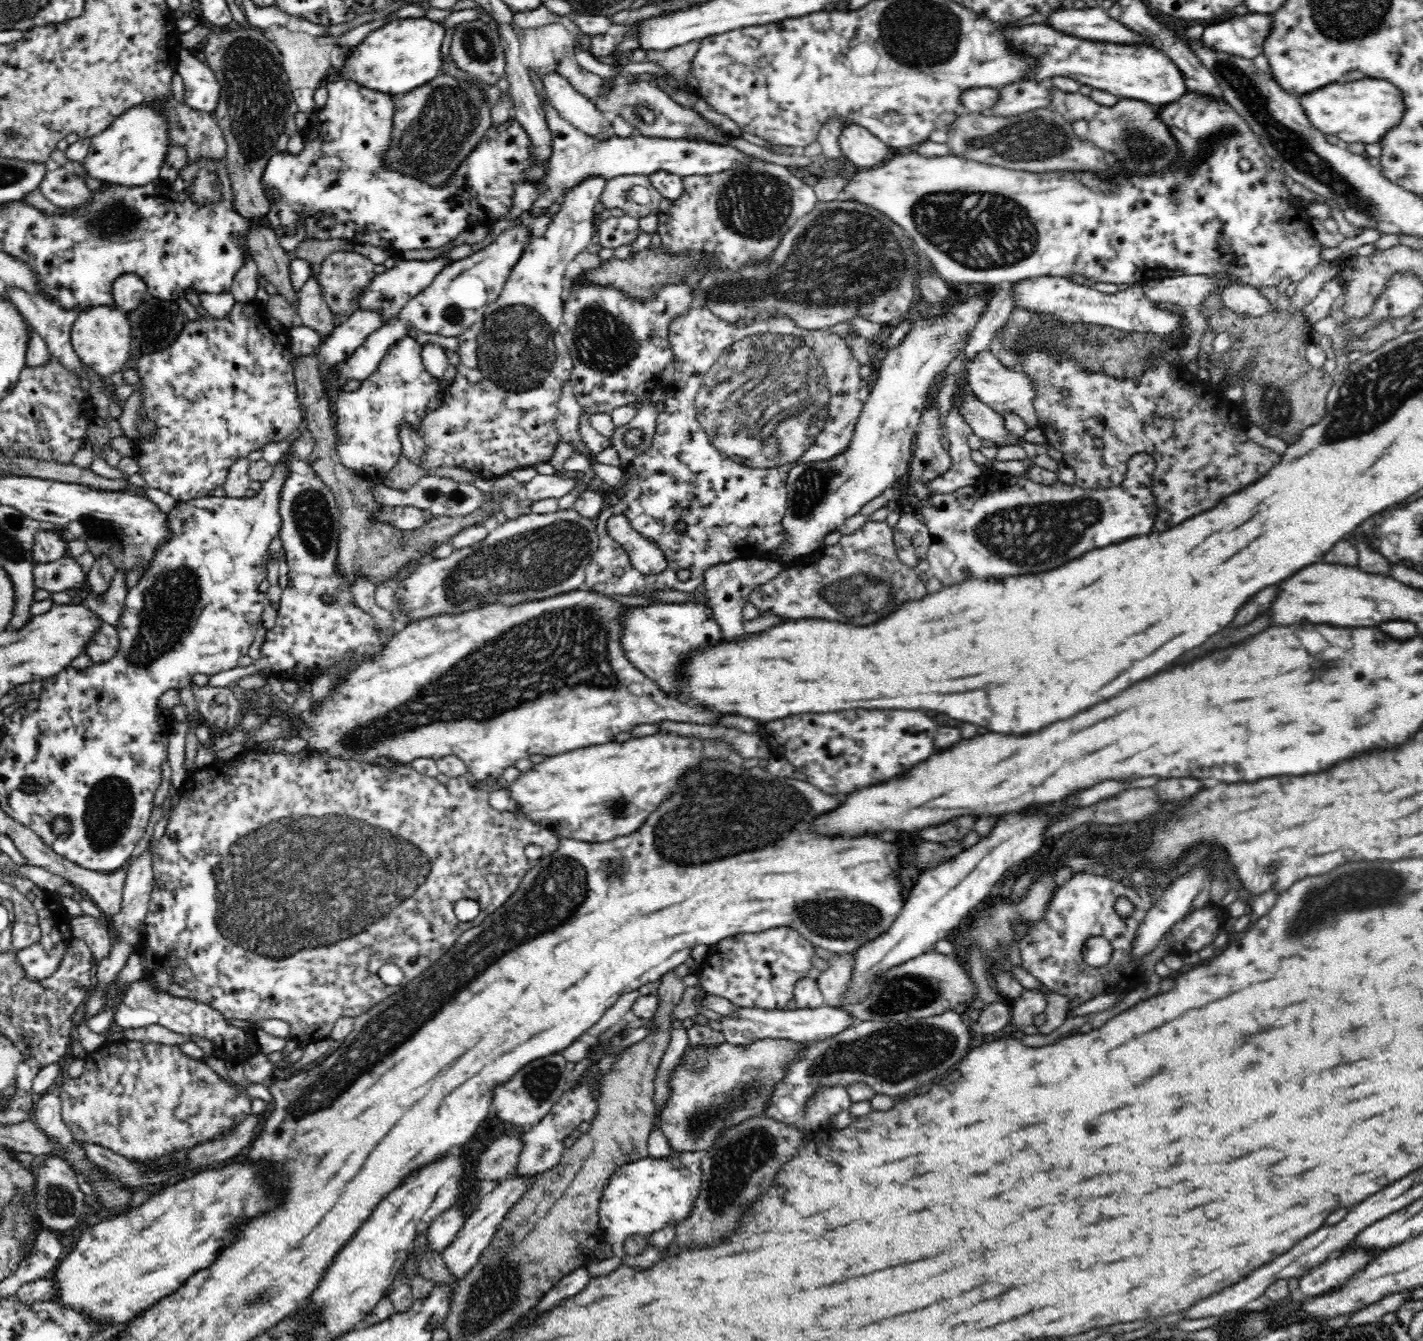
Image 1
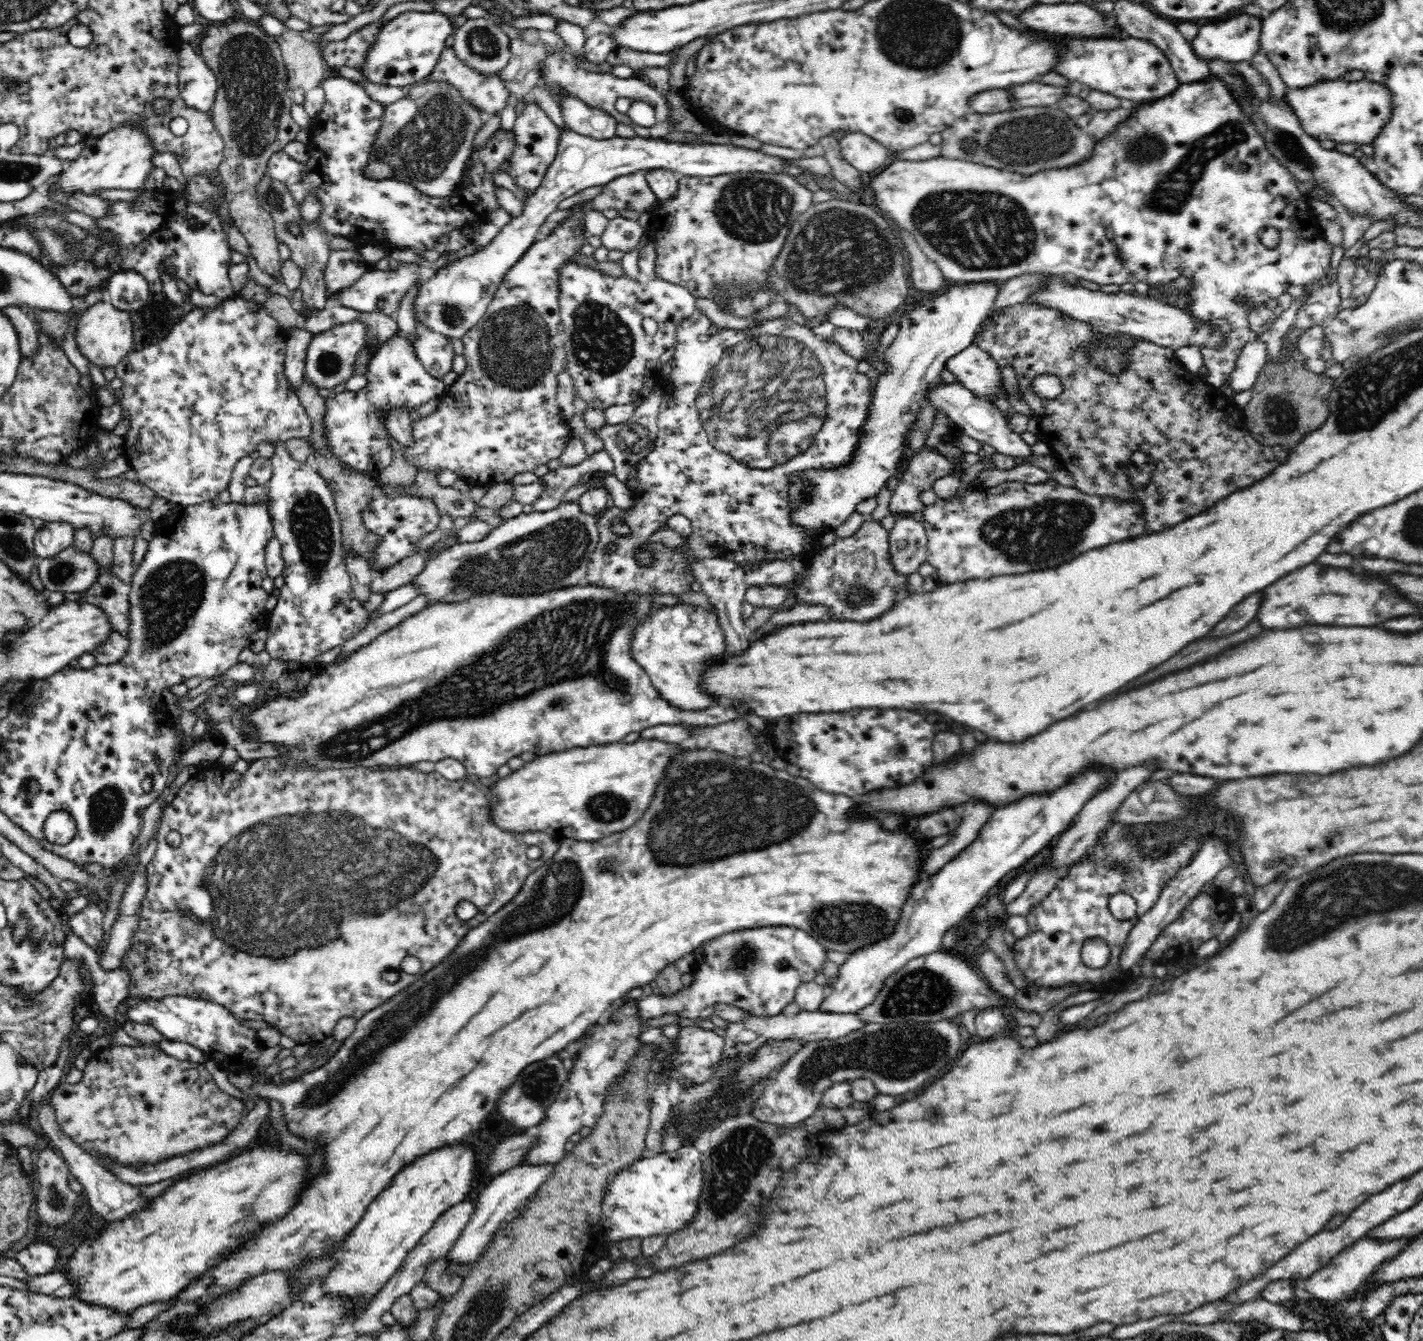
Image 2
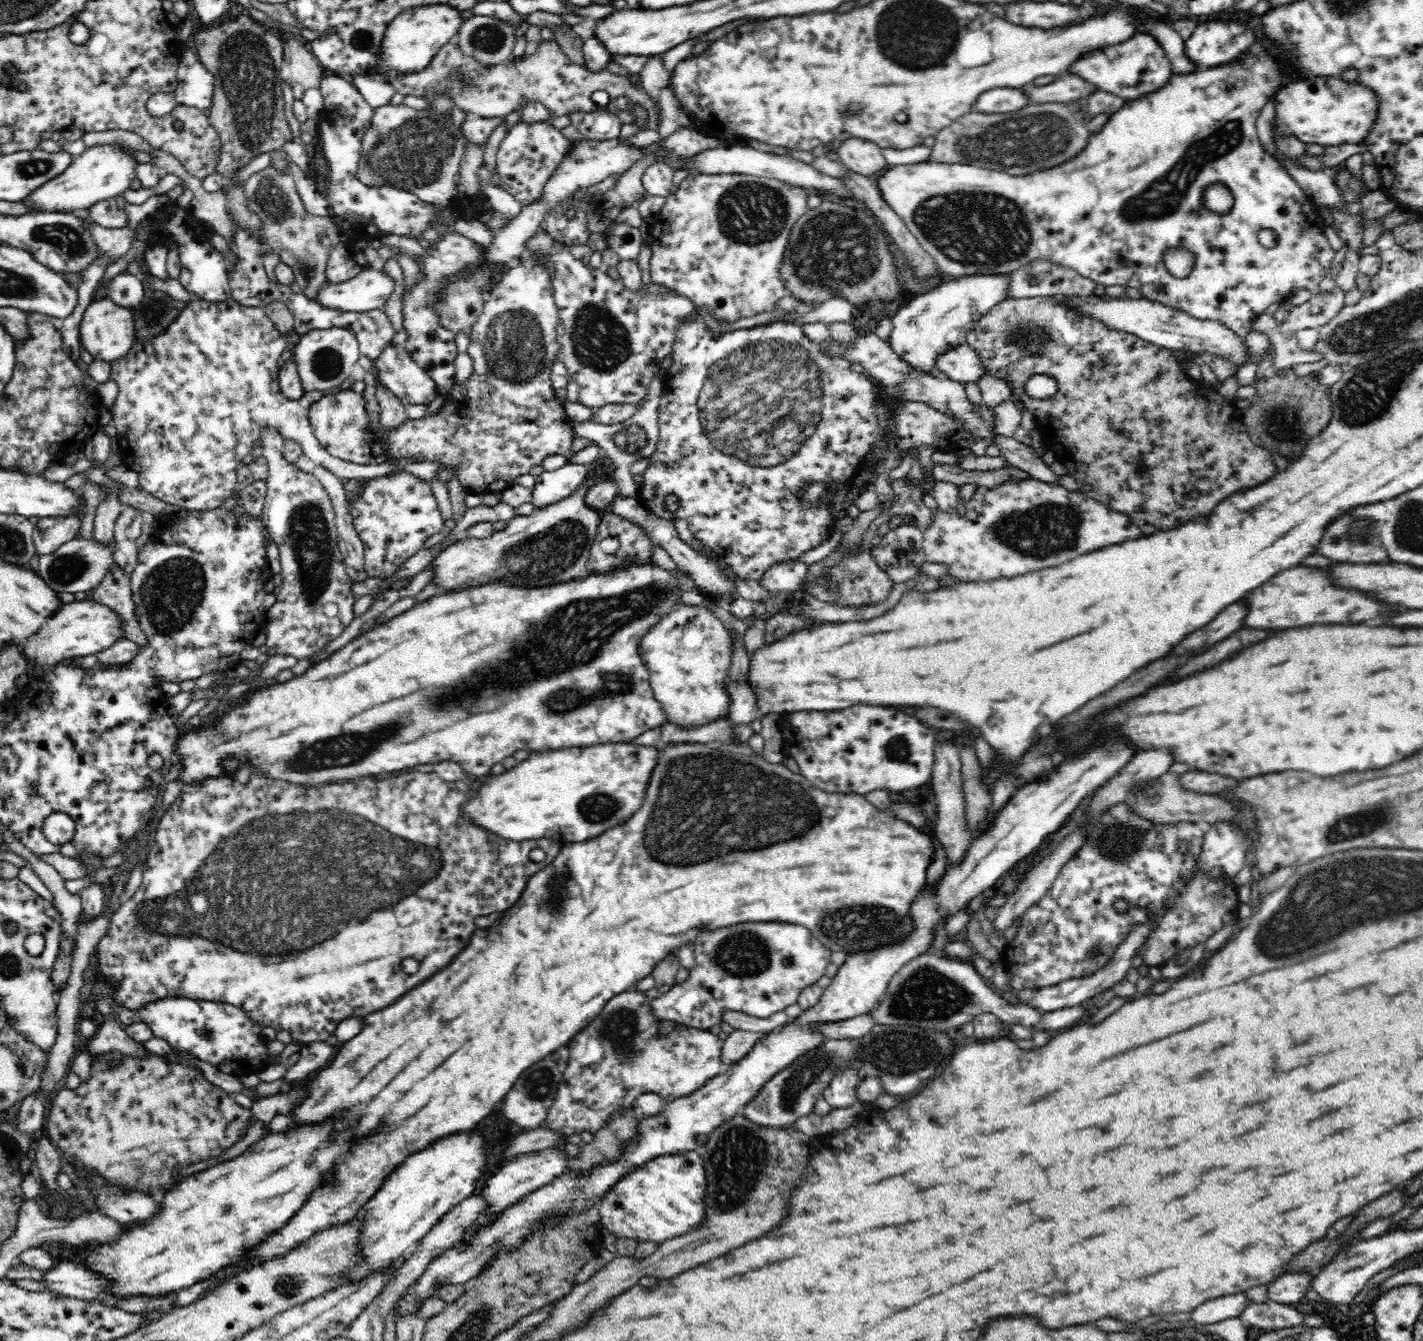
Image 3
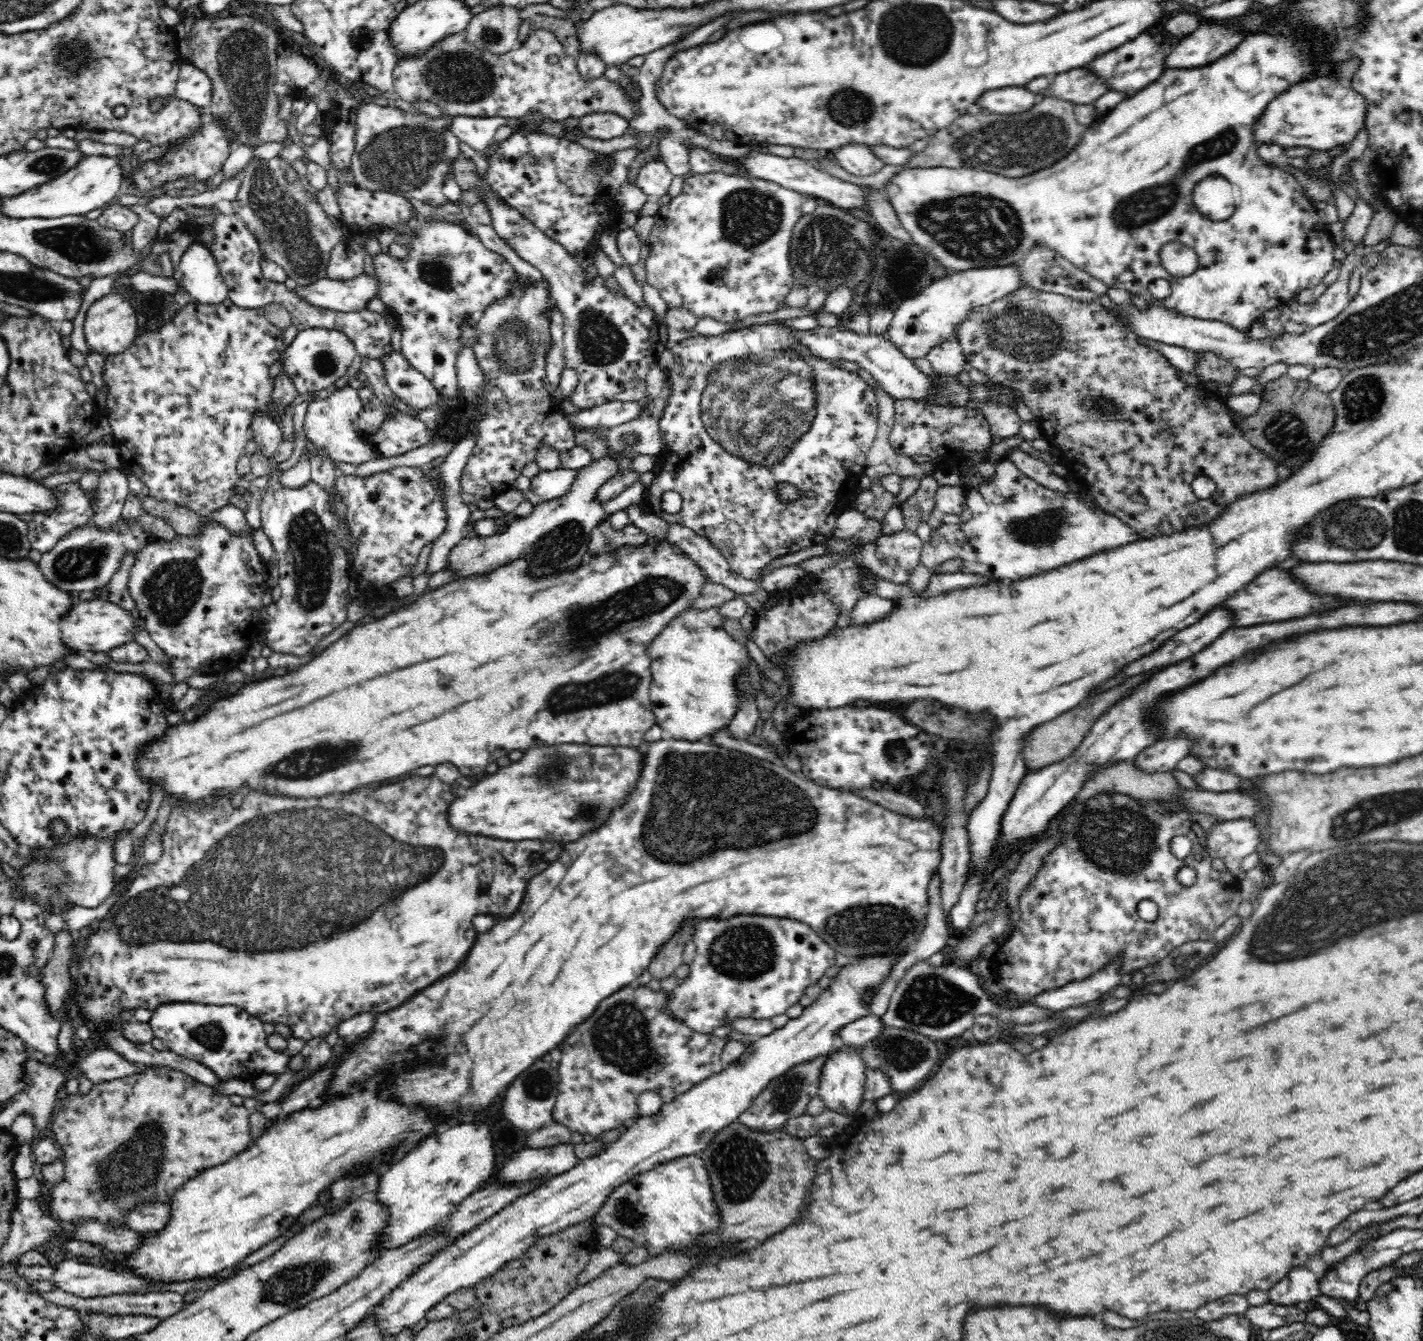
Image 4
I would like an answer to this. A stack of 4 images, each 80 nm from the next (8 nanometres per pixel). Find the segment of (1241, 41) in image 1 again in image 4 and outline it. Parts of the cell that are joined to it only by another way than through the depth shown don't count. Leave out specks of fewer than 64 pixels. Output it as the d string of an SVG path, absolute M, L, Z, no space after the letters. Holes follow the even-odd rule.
M1202 21L1200 26L1184 37L1182 42L1174 44L1176 48L1170 48L1166 56L1166 66L1168 68L1206 66L1236 48L1236 44L1240 44L1243 37L1228 27L1204 24Z

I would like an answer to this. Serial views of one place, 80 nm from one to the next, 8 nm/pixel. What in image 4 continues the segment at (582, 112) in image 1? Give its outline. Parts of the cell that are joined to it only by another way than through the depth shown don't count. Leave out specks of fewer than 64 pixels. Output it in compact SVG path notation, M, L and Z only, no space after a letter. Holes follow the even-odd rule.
M598 111L580 117L579 126L587 136L610 140L626 133L629 120L615 112Z

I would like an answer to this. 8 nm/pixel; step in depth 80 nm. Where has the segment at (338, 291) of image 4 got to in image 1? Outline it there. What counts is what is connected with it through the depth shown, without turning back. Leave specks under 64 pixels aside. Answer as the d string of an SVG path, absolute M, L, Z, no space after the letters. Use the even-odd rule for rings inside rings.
M402 258L397 261L395 266L388 268L382 274L375 274L368 283L362 286L362 290L356 294L358 309L378 311L382 316L390 319L396 316L418 292L424 290L428 284L432 283L434 278L450 263L443 258L428 260L428 262Z

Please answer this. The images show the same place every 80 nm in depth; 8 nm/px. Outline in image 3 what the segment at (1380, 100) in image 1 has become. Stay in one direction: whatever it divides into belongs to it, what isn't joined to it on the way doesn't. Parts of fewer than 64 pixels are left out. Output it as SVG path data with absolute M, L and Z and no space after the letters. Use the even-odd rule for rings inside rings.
M1316 76L1288 82L1273 96L1273 100L1274 116L1270 125L1275 137L1296 137L1302 143L1318 144L1323 148L1344 143L1362 144L1374 124L1376 108L1378 108L1374 91L1358 82L1345 83L1338 76Z

